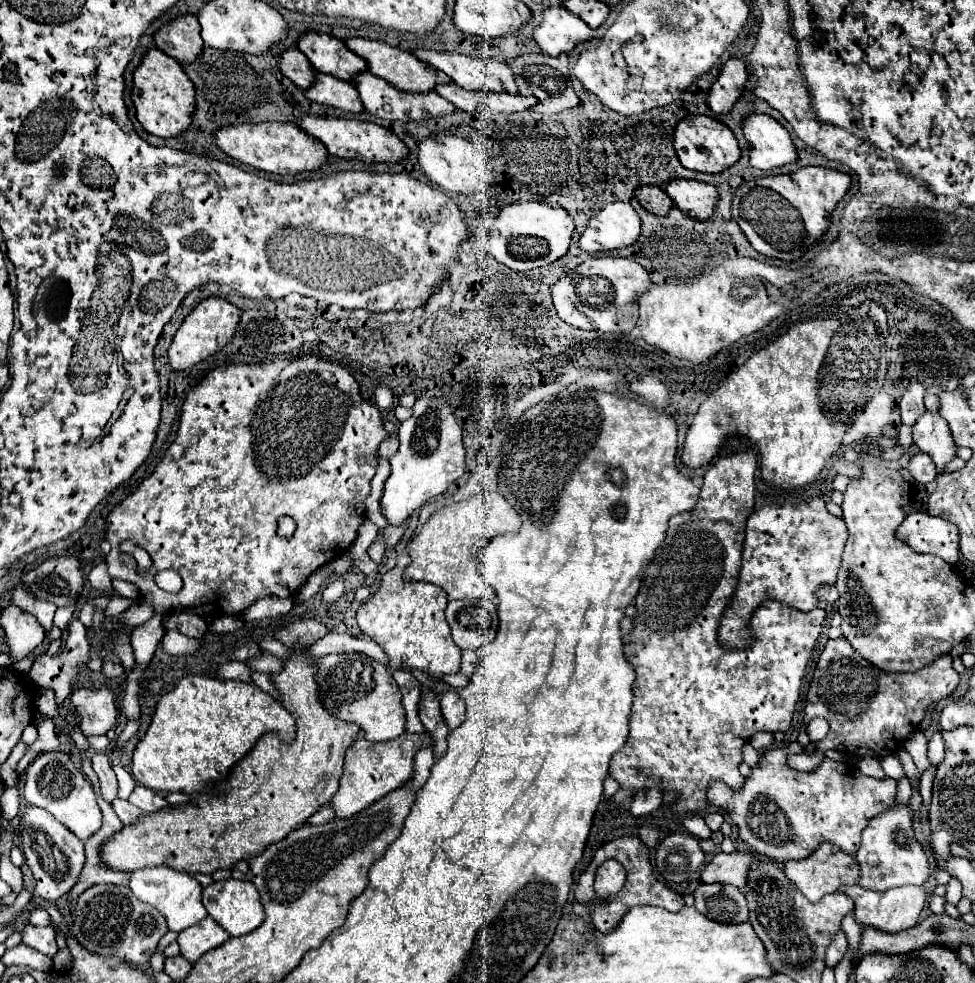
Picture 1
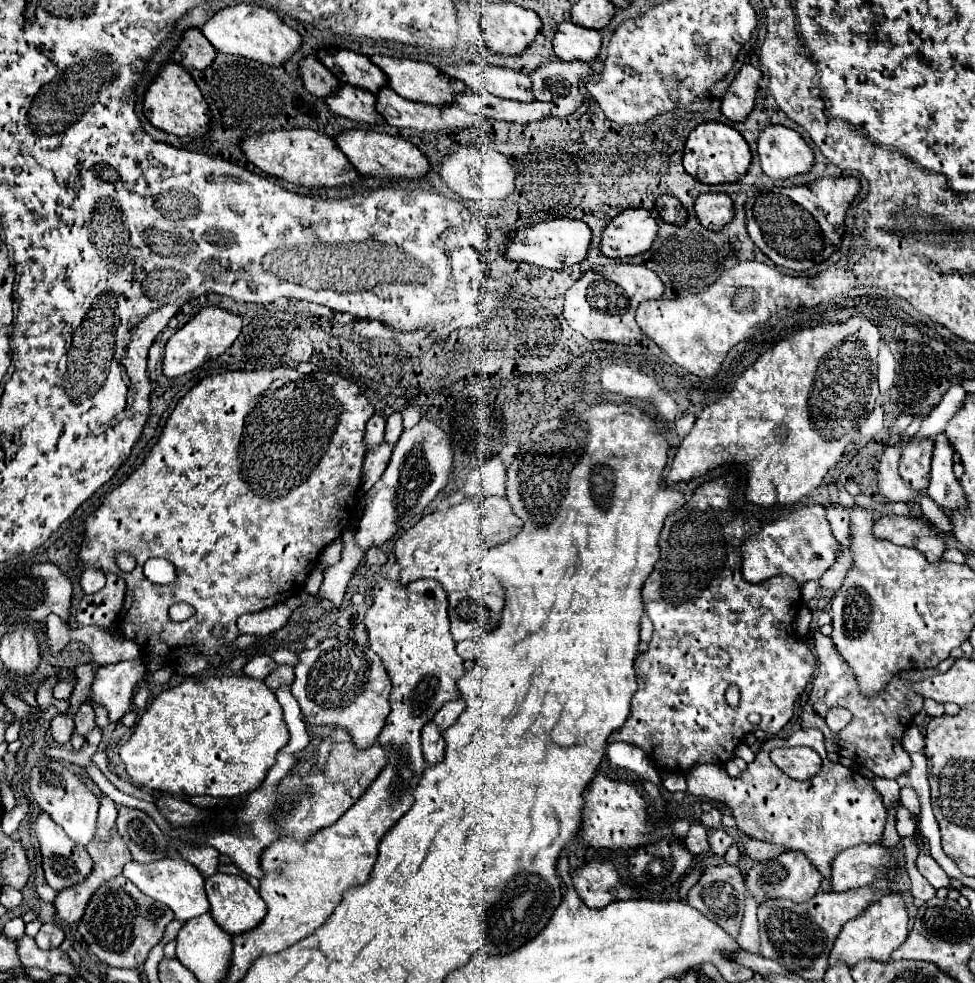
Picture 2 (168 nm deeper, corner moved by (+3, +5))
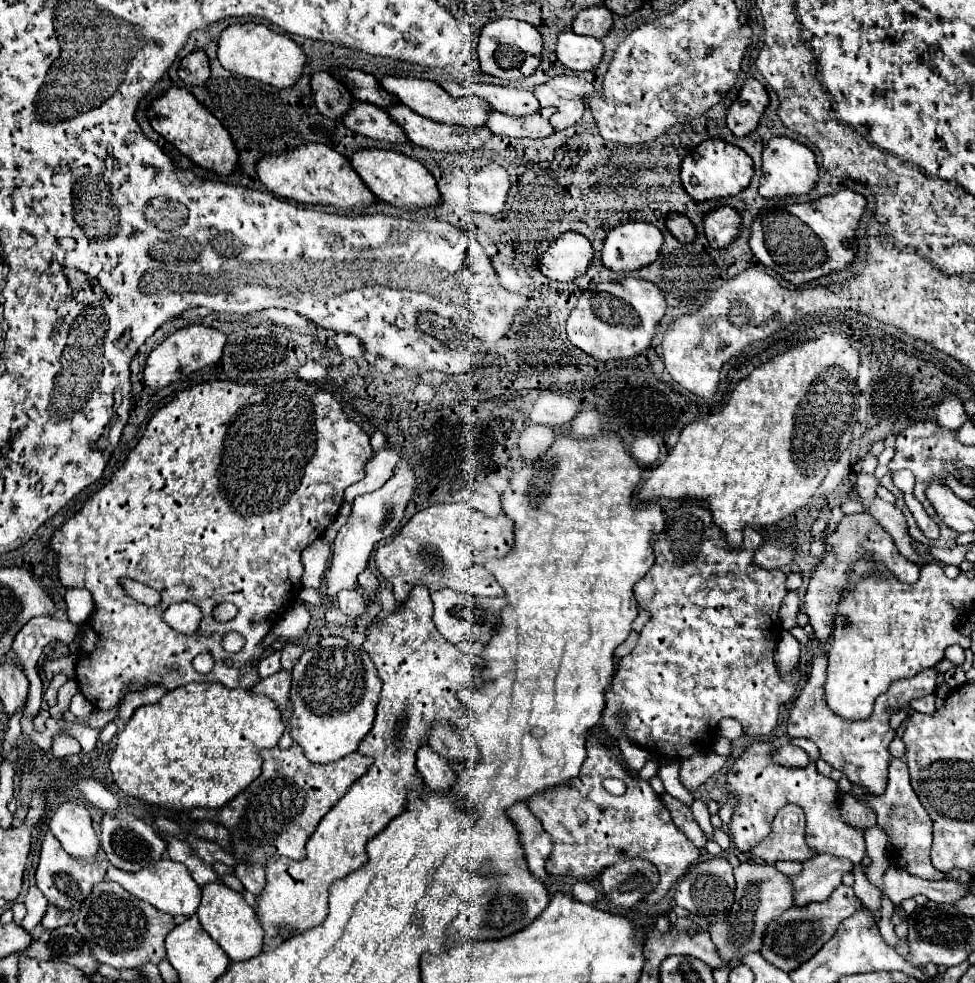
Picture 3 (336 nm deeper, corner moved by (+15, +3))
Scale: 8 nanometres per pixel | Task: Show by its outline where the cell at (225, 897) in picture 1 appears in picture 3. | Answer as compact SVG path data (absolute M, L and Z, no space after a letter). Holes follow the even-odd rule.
M221 881L203 887L203 901L197 909L197 917L201 927L211 935L213 941L217 941L223 947L223 951L229 955L231 961L247 961L263 951L265 931L259 925L255 911L247 905L241 893L229 889Z

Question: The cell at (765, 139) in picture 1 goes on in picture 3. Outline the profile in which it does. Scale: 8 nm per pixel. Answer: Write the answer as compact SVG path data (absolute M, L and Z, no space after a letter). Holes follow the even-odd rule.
M773 137L767 143L763 151L763 175L761 175L761 185L759 185L761 197L765 199L801 197L801 195L807 195L817 185L817 181L819 181L819 173L817 173L815 153L809 147L789 137Z

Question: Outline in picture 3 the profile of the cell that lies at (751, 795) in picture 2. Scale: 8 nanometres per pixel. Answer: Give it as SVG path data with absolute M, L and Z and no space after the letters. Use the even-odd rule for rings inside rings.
M787 739L787 743L801 747L809 755L807 767L783 767L773 761L773 751L777 749L777 743L759 741L753 743L739 761L735 761L731 773L727 775L727 789L733 789L737 793L737 809L733 815L733 821L729 823L731 837L735 845L741 851L749 851L757 847L767 833L771 831L773 817L777 811L789 803L799 805L805 811L807 827L805 827L805 841L809 847L813 847L817 853L831 853L835 857L847 857L853 865L859 865L865 857L865 839L863 831L849 827L841 821L839 815L839 801L837 801L837 783L815 769L817 761L817 745L813 745L807 739Z

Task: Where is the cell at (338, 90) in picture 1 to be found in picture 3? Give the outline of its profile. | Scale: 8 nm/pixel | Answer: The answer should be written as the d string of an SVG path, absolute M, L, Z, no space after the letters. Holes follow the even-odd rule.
M355 103L345 115L345 119L341 119L341 123L347 129L371 139L389 143L409 143L405 131L397 123L393 123L391 115L385 109L379 109L369 103Z

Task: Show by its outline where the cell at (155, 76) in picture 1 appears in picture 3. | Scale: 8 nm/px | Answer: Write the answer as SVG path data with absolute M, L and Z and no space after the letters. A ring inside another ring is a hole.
M171 87L163 97L155 99L149 107L151 127L163 135L169 143L179 147L179 151L189 157L195 165L209 169L217 175L231 175L237 167L237 147L229 135L229 131L213 117L187 89Z

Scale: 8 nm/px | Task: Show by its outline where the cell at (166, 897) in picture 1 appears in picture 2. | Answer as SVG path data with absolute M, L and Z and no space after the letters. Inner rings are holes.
M165 857L165 859L153 861L153 863L131 861L123 867L123 875L131 883L135 883L145 895L149 895L155 901L165 903L173 911L175 919L179 919L179 921L189 921L189 919L199 917L199 915L209 911L209 901L207 901L207 895L205 895L203 875L191 863L187 863L183 859Z

